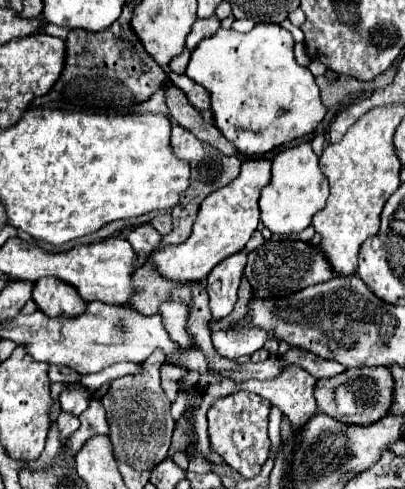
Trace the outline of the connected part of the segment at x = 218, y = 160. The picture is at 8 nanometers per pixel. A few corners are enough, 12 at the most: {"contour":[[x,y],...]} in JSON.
{"contour":[[180,124],[170,144],[192,168],[164,244],[184,242],[200,202],[240,174],[240,160]]}

